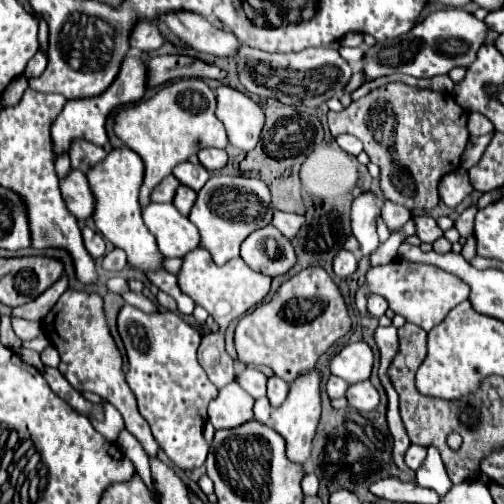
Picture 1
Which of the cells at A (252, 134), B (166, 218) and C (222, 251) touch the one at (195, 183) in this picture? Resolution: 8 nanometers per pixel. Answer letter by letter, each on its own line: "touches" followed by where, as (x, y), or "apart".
A: apart
B: apart
C: touches (205, 183)

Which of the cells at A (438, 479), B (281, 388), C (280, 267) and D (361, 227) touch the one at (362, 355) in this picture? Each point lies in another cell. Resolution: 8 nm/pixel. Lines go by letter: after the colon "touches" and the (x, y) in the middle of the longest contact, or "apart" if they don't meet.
A: apart
B: apart
C: apart
D: apart

